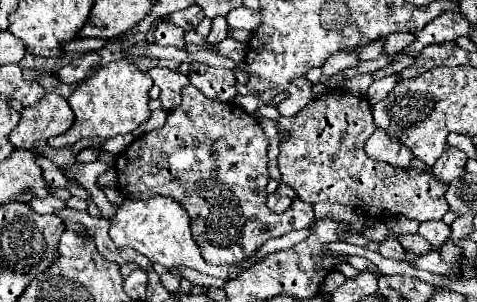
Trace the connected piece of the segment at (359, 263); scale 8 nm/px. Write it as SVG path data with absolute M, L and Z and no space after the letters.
M348 256L348 264L354 266L356 270L360 270L360 272L368 270L368 272L374 272L376 276L380 274L380 270L378 270L370 260L366 260L366 258L362 258L362 256Z

